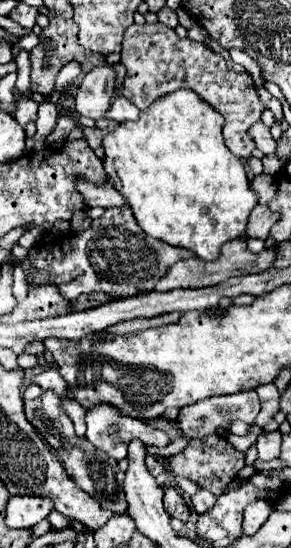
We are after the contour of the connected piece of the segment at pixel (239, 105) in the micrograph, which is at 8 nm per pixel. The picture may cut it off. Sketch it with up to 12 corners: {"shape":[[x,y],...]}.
{"shape":[[162,23],[130,25],[120,93],[138,109],[180,87],[252,157],[266,105],[250,73]]}

